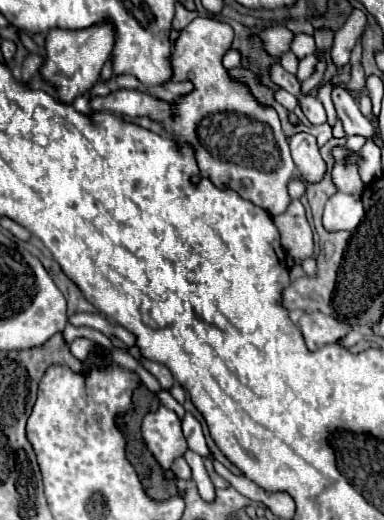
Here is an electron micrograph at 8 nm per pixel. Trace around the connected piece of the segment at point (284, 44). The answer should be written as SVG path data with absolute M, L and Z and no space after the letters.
M272 24L268 30L260 34L260 42L272 56L282 56L286 50L290 50L292 32L284 24Z

